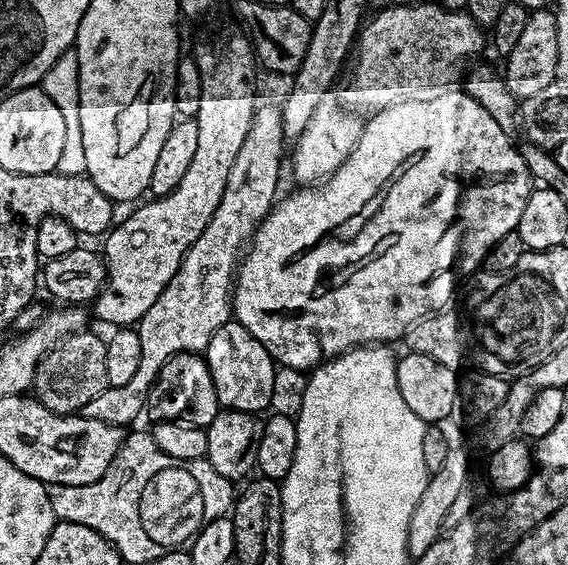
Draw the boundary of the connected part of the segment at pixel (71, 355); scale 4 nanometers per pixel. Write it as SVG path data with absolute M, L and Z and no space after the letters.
M87 330L64 337L39 362L32 392L40 403L48 406L48 410L61 416L75 415L109 387L108 369L105 368L106 340L92 332Z

